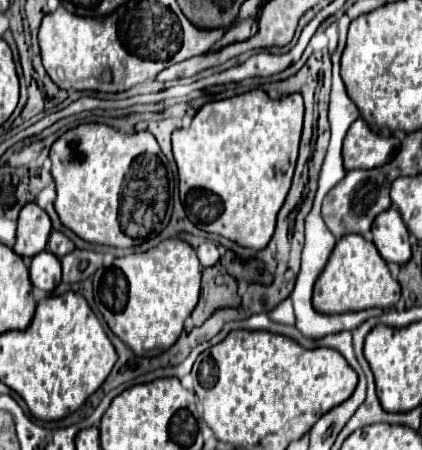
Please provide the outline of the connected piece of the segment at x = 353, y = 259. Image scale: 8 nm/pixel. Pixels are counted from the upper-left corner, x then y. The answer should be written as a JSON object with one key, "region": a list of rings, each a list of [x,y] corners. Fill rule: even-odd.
{"region":[[[344,236],[338,240],[336,248],[330,254],[326,268],[314,286],[312,304],[316,312],[322,314],[344,314],[366,308],[382,308],[390,310],[400,300],[400,284],[390,276],[388,264],[378,254],[376,246],[362,236]]]}

